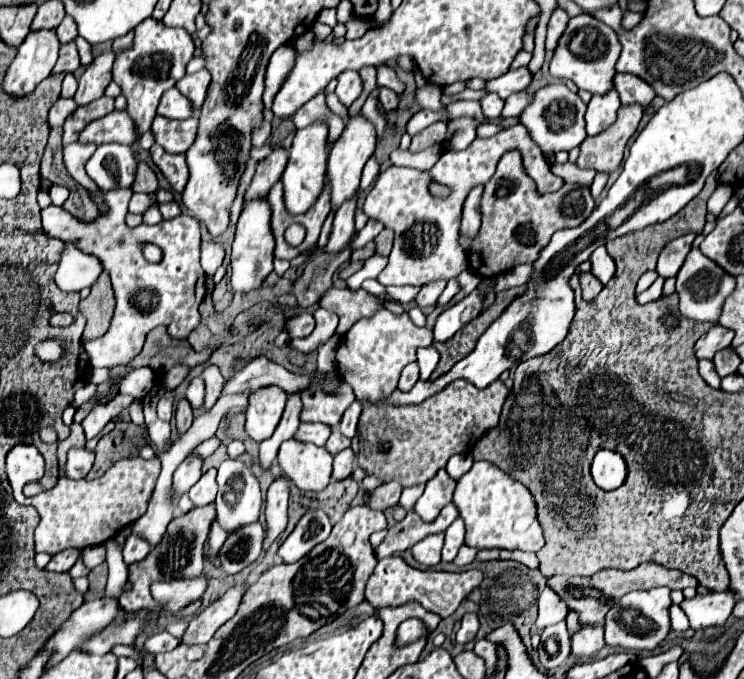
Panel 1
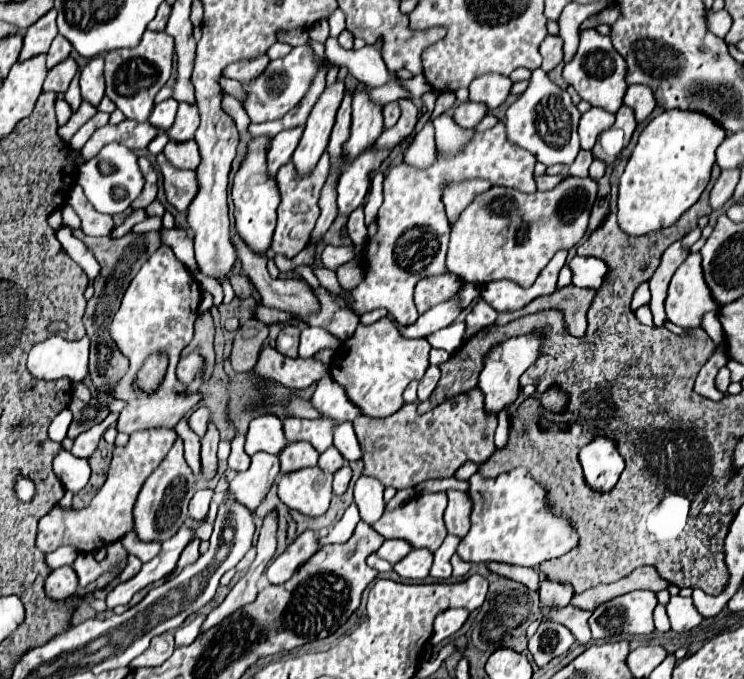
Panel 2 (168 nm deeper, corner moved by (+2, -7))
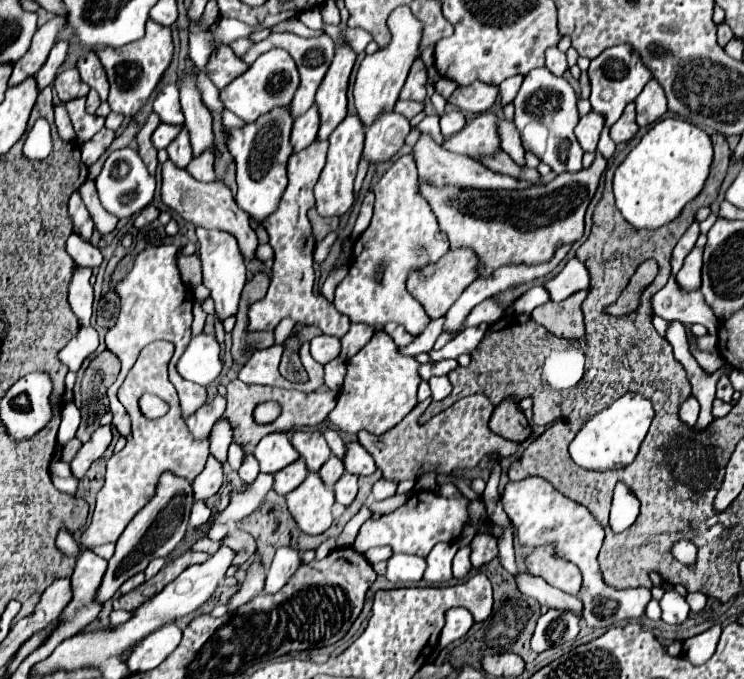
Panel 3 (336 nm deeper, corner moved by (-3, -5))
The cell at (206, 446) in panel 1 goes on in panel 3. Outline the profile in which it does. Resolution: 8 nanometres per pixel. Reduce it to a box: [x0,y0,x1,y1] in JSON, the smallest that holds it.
[228,442,244,470]

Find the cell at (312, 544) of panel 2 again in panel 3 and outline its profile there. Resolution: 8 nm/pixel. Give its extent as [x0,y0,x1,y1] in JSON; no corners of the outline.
[264,548,300,594]

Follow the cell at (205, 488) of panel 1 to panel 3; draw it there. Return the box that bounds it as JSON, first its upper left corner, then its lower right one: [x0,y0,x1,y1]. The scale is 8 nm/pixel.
[190,502,210,526]

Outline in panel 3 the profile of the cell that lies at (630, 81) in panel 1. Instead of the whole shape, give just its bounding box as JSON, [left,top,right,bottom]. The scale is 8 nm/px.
[636,80,668,126]

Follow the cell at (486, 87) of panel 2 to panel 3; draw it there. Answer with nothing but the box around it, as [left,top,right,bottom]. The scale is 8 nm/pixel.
[446,84,498,112]

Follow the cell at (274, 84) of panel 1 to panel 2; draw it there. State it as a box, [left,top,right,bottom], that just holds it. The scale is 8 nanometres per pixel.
[225,56,269,84]

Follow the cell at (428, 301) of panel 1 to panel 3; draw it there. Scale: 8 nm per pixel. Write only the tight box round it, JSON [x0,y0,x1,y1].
[406,246,480,320]

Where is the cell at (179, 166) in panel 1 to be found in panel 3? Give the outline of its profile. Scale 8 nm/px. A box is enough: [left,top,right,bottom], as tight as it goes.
[162,160,258,260]

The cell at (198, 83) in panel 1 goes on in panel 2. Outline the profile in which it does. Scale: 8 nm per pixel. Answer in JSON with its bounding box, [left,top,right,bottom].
[169,102,199,142]

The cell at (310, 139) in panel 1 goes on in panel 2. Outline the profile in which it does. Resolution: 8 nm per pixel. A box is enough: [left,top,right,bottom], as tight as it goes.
[293,82,343,176]

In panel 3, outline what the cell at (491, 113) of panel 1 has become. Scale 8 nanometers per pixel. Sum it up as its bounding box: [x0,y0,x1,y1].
[440,110,466,138]

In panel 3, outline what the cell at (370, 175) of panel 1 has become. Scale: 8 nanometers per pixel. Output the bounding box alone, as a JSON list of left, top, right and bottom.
[418,116,444,145]

